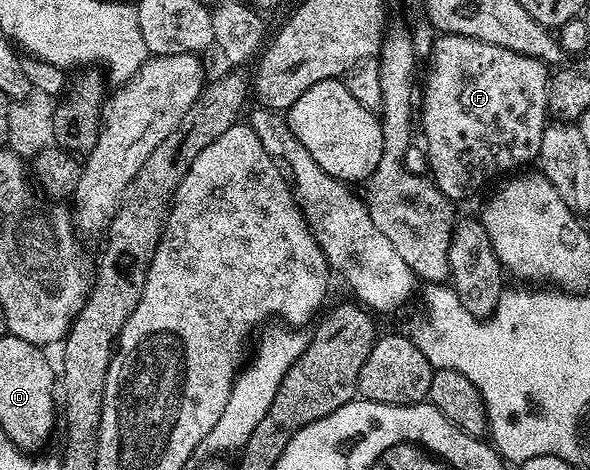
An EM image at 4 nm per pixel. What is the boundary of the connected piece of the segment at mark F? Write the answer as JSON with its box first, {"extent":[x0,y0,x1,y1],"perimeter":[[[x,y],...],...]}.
{"extent":[419,33,551,203],"perimeter":[[[454,33],[436,39],[438,41],[429,53],[425,90],[419,93],[419,133],[425,136],[433,184],[450,201],[460,203],[472,193],[479,192],[488,181],[501,176],[504,178],[537,161],[549,113],[551,73],[546,64],[537,58],[492,46],[479,39],[460,37]]]}

